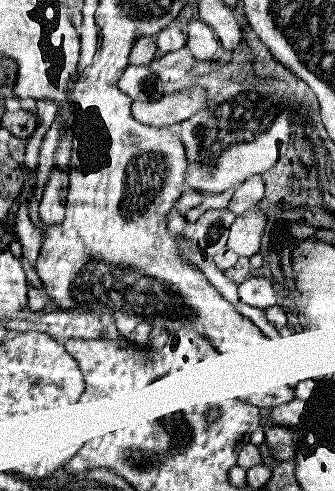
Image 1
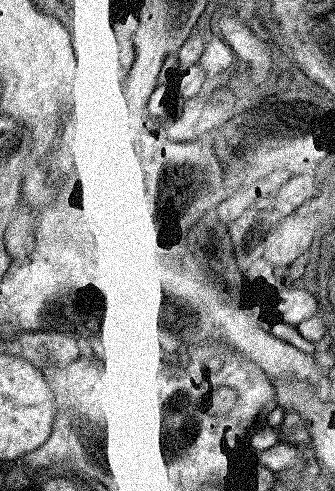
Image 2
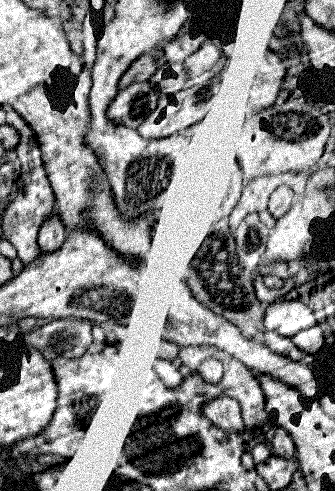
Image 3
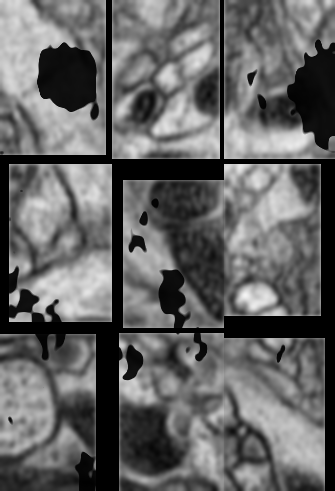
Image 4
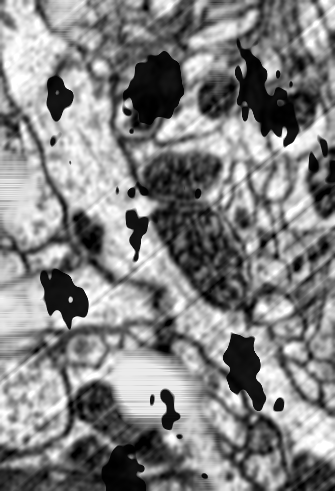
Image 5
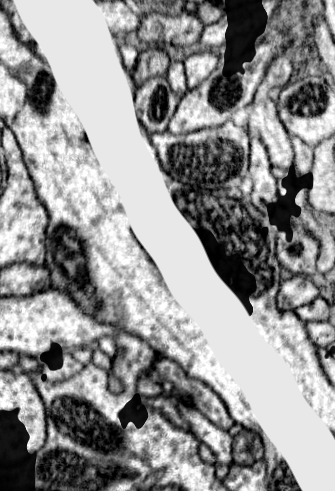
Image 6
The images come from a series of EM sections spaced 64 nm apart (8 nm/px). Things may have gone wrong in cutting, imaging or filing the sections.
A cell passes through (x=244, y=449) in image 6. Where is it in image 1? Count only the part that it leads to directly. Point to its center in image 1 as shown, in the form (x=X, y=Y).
(x=283, y=442)

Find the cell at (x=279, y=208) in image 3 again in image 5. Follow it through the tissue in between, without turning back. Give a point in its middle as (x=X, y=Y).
(x=278, y=187)

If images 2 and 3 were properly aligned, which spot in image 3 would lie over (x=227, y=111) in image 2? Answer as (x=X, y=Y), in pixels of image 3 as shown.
(x=202, y=109)

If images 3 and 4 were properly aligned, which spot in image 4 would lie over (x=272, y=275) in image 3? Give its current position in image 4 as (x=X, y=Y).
(x=240, y=257)

